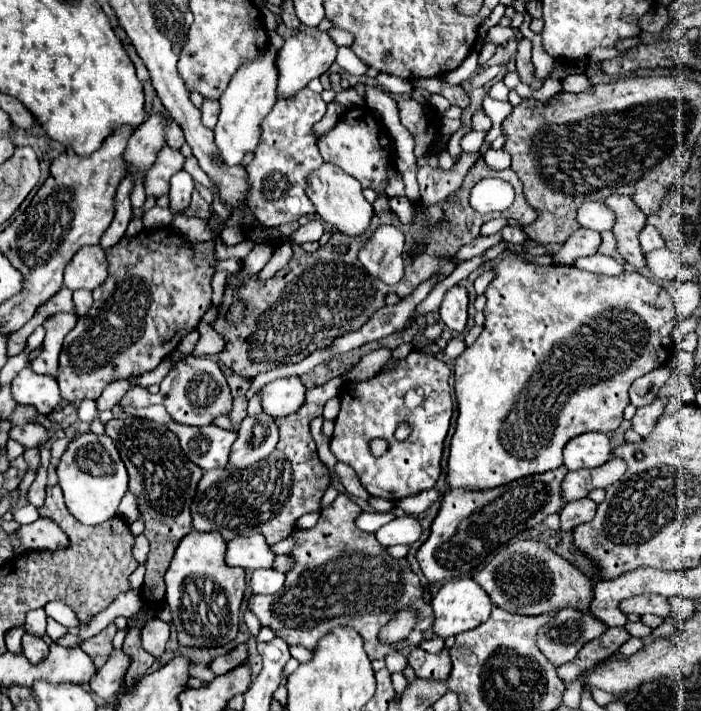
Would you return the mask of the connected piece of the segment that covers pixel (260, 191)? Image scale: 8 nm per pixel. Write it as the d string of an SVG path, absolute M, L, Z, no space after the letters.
M302 88L292 96L292 100L278 98L272 112L266 116L266 120L262 120L262 140L256 148L254 160L248 164L250 204L256 208L256 216L262 226L276 228L314 212L314 206L304 188L308 172L322 166L324 162L312 130L324 114L326 102L322 96L310 88Z

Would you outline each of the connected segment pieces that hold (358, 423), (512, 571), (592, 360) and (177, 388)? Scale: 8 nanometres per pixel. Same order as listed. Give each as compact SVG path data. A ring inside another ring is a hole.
M412 350L408 358L398 362L390 372L380 372L366 382L342 384L338 394L340 414L330 438L330 450L338 462L350 464L356 470L370 496L396 502L434 488L440 476L444 438L452 418L448 380L450 368L440 358ZM402 422L408 424L412 432L404 442L396 442L394 432ZM374 438L388 442L388 450L380 458L370 454L370 442Z
M524 540L498 552L492 562L474 576L474 582L490 596L492 604L502 610L538 616L562 608L578 608L590 614L592 584L576 566L572 566L562 556L554 554L546 544Z
M516 254L506 256L502 262L494 266L496 278L490 282L486 290L486 322L484 322L484 332L480 338L462 352L462 356L454 362L454 394L458 400L458 426L452 438L452 448L450 448L450 460L448 460L448 486L450 488L470 488L470 490L480 490L480 488L496 488L506 482L512 482L516 478L524 478L530 474L538 472L548 472L554 470L562 464L562 448L566 442L574 436L580 436L584 432L612 432L620 426L624 408L630 404L628 398L628 388L630 384L656 370L666 362L666 356L670 358L672 354L672 330L678 324L678 312L672 304L672 298L666 290L662 290L656 282L650 282L646 276L640 272L624 272L622 276L604 276L604 274L592 274L578 270L574 266L536 266L522 262Z
M188 356L188 358L180 360L168 372L168 376L160 384L160 392L158 394L150 394L144 388L132 388L122 398L120 404L128 404L128 406L136 406L136 408L144 408L144 406L152 406L152 404L162 404L166 408L166 412L170 414L170 418L174 422L178 422L178 424L208 426L208 424L212 424L214 418L232 412L232 394L230 394L226 376L222 374L220 366L214 360Z

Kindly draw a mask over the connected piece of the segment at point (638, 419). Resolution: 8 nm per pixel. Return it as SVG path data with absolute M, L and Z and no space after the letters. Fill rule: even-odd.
M658 396L652 404L642 406L642 408L636 408L636 414L634 414L634 418L632 418L632 424L638 424L638 426L636 426L636 432L638 432L640 436L648 436L648 434L652 432L656 420L662 416L662 410L664 410L666 402L668 402L666 398L660 398L660 396Z

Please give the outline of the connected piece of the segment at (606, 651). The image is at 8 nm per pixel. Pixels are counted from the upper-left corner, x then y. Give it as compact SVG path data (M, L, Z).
M608 628L602 636L594 638L592 642L584 644L584 648L578 652L578 656L570 662L560 666L556 672L564 684L570 684L572 680L580 678L588 668L598 666L600 662L614 656L614 652L628 640L626 628Z

